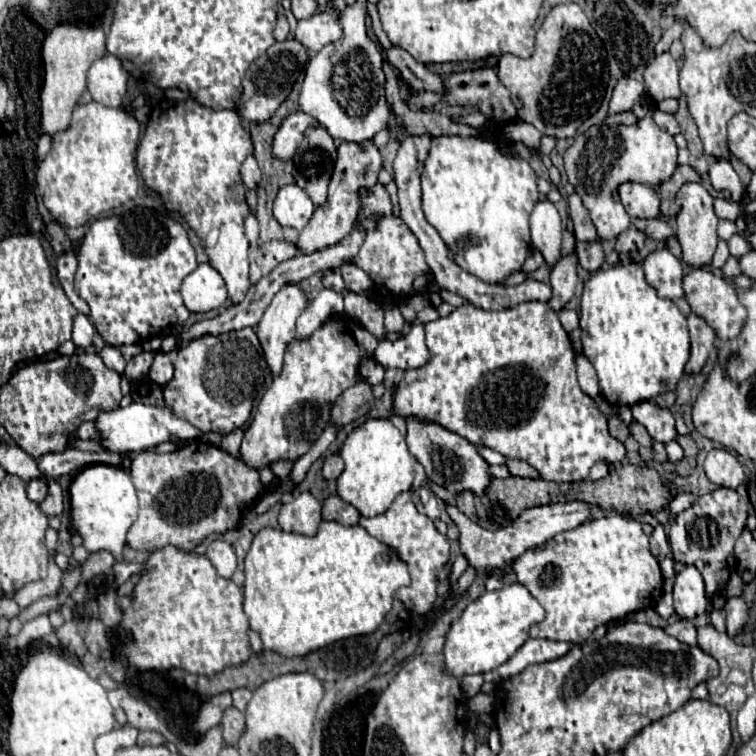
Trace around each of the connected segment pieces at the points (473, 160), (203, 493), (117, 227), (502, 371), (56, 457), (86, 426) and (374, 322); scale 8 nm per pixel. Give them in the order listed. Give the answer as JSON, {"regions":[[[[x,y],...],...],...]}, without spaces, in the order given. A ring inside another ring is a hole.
{"regions":[[[[460,136],[432,138],[422,170],[422,210],[454,254],[454,262],[472,276],[488,284],[502,284],[510,274],[520,272],[532,248],[528,218],[538,204],[538,198],[538,176],[532,166],[526,160],[512,160],[496,142]]],[[[194,440],[172,454],[140,452],[132,460],[130,478],[136,486],[140,510],[138,520],[128,532],[126,544],[146,552],[168,544],[188,552],[210,534],[224,534],[238,528],[242,510],[262,492],[258,470],[202,440]]],[[[134,208],[122,216],[96,220],[84,236],[78,252],[78,272],[74,278],[74,290],[90,306],[90,320],[94,322],[98,334],[110,346],[140,344],[154,336],[160,336],[174,326],[182,326],[190,312],[180,298],[182,280],[196,270],[196,250],[188,238],[186,228],[152,208]]],[[[532,300],[532,302],[524,302],[520,306],[514,306],[514,308],[506,308],[506,310],[500,310],[500,312],[490,312],[490,310],[480,310],[472,304],[468,306],[460,306],[456,308],[450,316],[446,318],[438,318],[434,322],[428,322],[424,326],[426,330],[426,346],[430,350],[430,362],[422,368],[416,368],[416,370],[406,370],[404,372],[404,378],[398,386],[398,392],[396,392],[396,398],[394,398],[394,412],[402,418],[424,418],[424,422],[436,422],[440,426],[444,426],[446,430],[452,430],[456,434],[460,434],[462,438],[470,440],[472,444],[484,444],[500,454],[504,454],[506,458],[520,458],[520,460],[526,460],[530,466],[534,466],[538,472],[540,472],[540,478],[544,480],[552,480],[552,482],[580,482],[580,480],[586,480],[588,478],[588,470],[604,460],[608,464],[612,462],[618,462],[622,460],[622,456],[626,454],[624,450],[624,444],[618,442],[616,438],[612,438],[608,434],[608,422],[606,422],[606,416],[598,410],[598,406],[594,404],[594,400],[590,396],[586,396],[580,386],[578,386],[578,380],[576,380],[576,364],[574,364],[574,350],[572,350],[572,344],[570,344],[570,338],[566,334],[566,330],[562,328],[560,320],[558,320],[558,314],[554,310],[550,310],[550,306],[546,302],[538,302],[538,300]]],[[[70,448],[66,452],[58,452],[58,454],[44,454],[36,462],[38,462],[38,470],[46,478],[54,480],[54,478],[64,476],[64,474],[74,474],[80,468],[90,466],[90,464],[118,466],[122,462],[122,458],[120,458],[120,454],[108,452],[108,450],[104,450],[104,452],[82,452],[82,450]]],[[[84,422],[84,424],[76,430],[76,436],[82,438],[82,440],[88,440],[88,438],[92,438],[92,440],[102,440],[102,434],[96,430],[96,424],[94,424],[94,422]]],[[[356,292],[346,294],[344,296],[344,308],[346,308],[346,314],[356,324],[360,324],[368,332],[372,332],[376,338],[384,338],[384,334],[386,334],[384,310],[378,304],[374,304],[366,294],[356,294]]]]}

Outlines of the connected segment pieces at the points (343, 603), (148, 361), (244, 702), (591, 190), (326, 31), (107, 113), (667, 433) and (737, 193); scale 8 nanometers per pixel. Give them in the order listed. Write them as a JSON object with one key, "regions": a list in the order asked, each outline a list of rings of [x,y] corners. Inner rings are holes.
{"regions":[[[[328,520],[320,524],[316,536],[262,528],[246,554],[244,574],[244,612],[250,620],[250,628],[262,638],[266,650],[278,652],[280,656],[306,656],[332,642],[372,634],[390,612],[394,592],[410,582],[406,564],[362,526],[342,526]]],[[[150,350],[150,352],[142,352],[142,354],[134,356],[134,358],[128,362],[124,374],[126,374],[130,380],[142,378],[142,376],[150,370],[150,366],[152,366],[152,358],[154,358],[158,352],[162,352],[162,350]]],[[[238,688],[238,690],[232,692],[232,698],[234,698],[234,708],[238,708],[240,712],[244,712],[246,706],[248,706],[248,702],[250,702],[250,698],[252,698],[252,692],[246,690],[246,688]]],[[[652,116],[642,118],[634,126],[592,126],[588,132],[574,140],[574,144],[564,154],[564,170],[568,182],[574,186],[576,194],[588,208],[590,218],[602,240],[612,240],[632,226],[630,214],[622,208],[622,202],[618,202],[616,198],[616,186],[620,186],[620,182],[640,182],[658,186],[670,180],[678,166],[676,154],[678,148],[674,136],[660,130],[654,124]]],[[[316,12],[308,20],[300,20],[296,28],[296,40],[302,42],[310,52],[318,52],[330,42],[338,42],[342,34],[342,26],[338,18],[326,12]]],[[[98,102],[76,106],[70,128],[58,132],[52,138],[52,148],[36,170],[35,181],[37,186],[41,186],[41,190],[44,190],[42,200],[44,206],[50,210],[52,218],[64,228],[78,228],[84,226],[90,218],[96,218],[98,214],[118,208],[124,202],[132,200],[138,192],[138,172],[136,172],[138,140],[140,140],[140,124],[128,112],[106,108],[100,106]]],[[[638,402],[632,406],[634,420],[646,426],[648,434],[658,442],[670,442],[676,438],[676,426],[674,416],[670,410],[660,408],[656,402]]],[[[718,160],[716,164],[712,164],[708,176],[710,176],[710,182],[712,182],[716,192],[730,190],[731,200],[733,202],[740,202],[744,188],[742,188],[738,174],[734,172],[734,168],[730,166],[728,160]]]]}

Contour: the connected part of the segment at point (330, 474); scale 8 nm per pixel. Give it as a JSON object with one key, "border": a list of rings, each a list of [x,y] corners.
{"border":[[[330,454],[324,460],[324,478],[326,480],[336,480],[344,472],[344,462],[340,454]]]}

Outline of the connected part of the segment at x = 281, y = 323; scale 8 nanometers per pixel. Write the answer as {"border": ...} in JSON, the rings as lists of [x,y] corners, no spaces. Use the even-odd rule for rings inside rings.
{"border":[[[286,284],[266,308],[256,326],[258,340],[272,376],[278,376],[284,366],[286,344],[294,340],[296,318],[306,310],[308,298],[296,284]]]}

